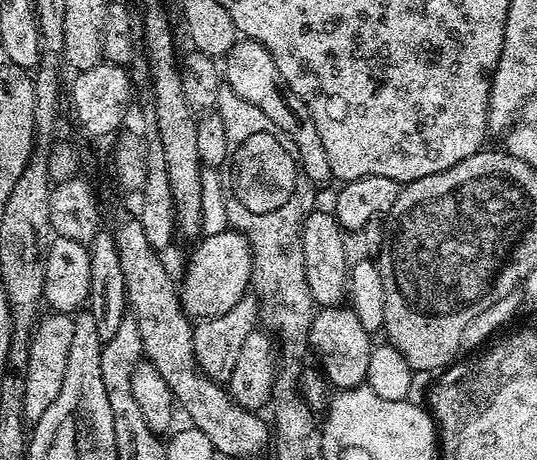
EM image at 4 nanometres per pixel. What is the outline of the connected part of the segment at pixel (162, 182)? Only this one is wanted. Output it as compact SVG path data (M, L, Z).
M132 102L125 113L123 122L126 132L136 133L143 147L143 160L146 161L146 178L141 190L125 193L125 205L130 213L130 218L143 227L143 233L153 249L165 251L172 239L176 236L176 213L173 207L170 180L167 178L166 155L163 154L162 140L159 138L158 121L152 104L148 102Z

